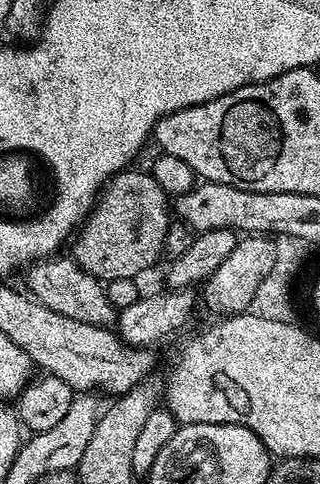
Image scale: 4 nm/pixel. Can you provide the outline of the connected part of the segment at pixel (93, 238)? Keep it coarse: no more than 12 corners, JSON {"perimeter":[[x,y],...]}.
{"perimeter":[[146,169],[108,178],[73,238],[104,283],[164,257],[169,195]]}

